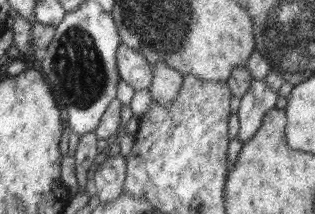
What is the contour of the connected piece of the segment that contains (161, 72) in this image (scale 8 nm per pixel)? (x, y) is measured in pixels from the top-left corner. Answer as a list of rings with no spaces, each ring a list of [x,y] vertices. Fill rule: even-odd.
[[[163,62],[153,64],[151,72],[153,79],[149,93],[152,99],[164,106],[170,104],[183,85],[184,75]]]

